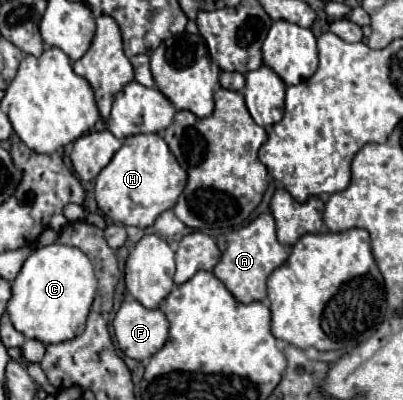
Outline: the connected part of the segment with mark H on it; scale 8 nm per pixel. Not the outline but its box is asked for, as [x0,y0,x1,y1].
[96,134,186,229]

